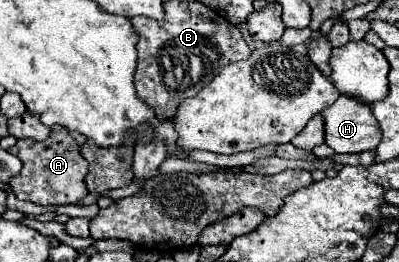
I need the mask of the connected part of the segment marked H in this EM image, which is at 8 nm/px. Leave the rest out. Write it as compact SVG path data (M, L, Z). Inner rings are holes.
M342 95L334 105L322 111L322 117L326 127L326 145L332 147L336 153L374 151L382 141L382 133L376 117L372 115L370 107L366 107L366 103L358 103L358 99L346 99L346 95Z

